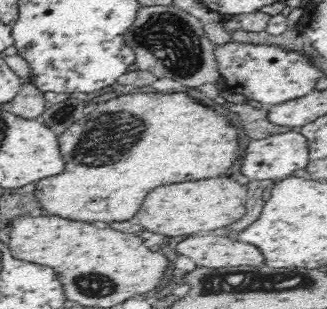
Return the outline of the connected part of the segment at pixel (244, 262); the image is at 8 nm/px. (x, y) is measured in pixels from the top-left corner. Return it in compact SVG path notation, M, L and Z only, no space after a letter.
M190 235L176 245L176 251L191 258L197 267L259 266L263 262L259 250L250 244L229 240L229 236Z

